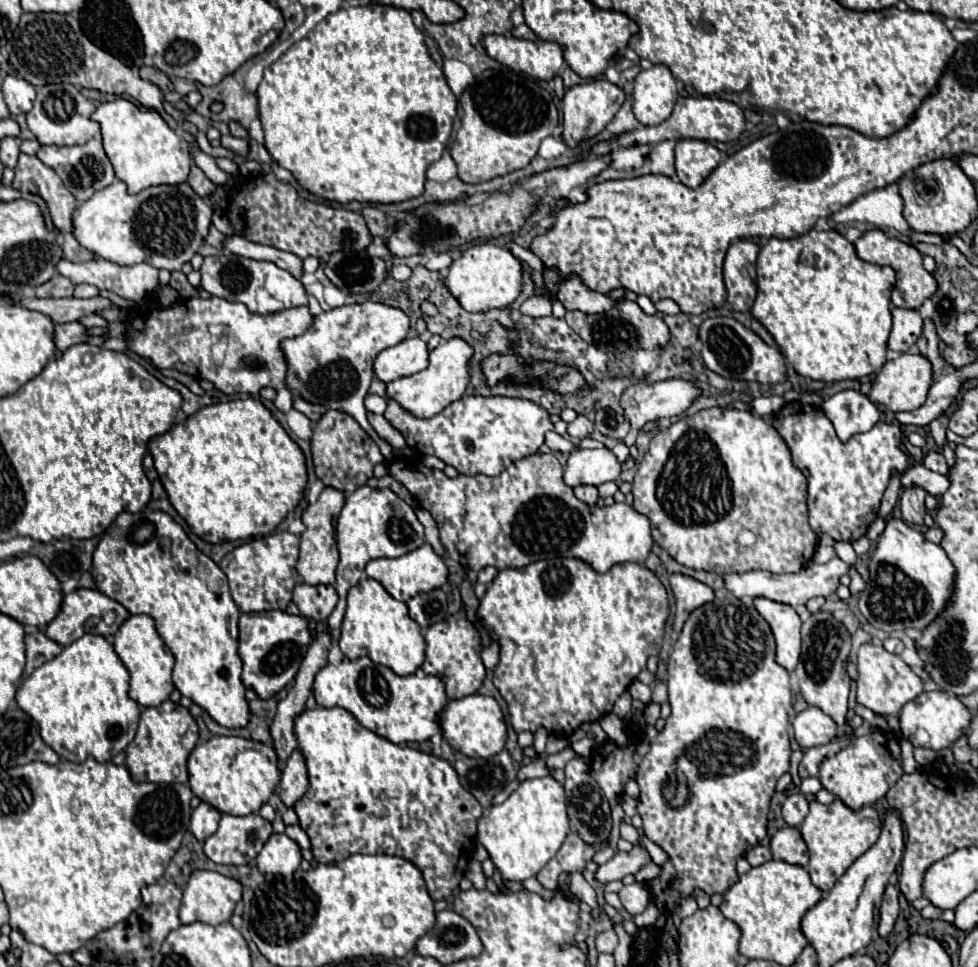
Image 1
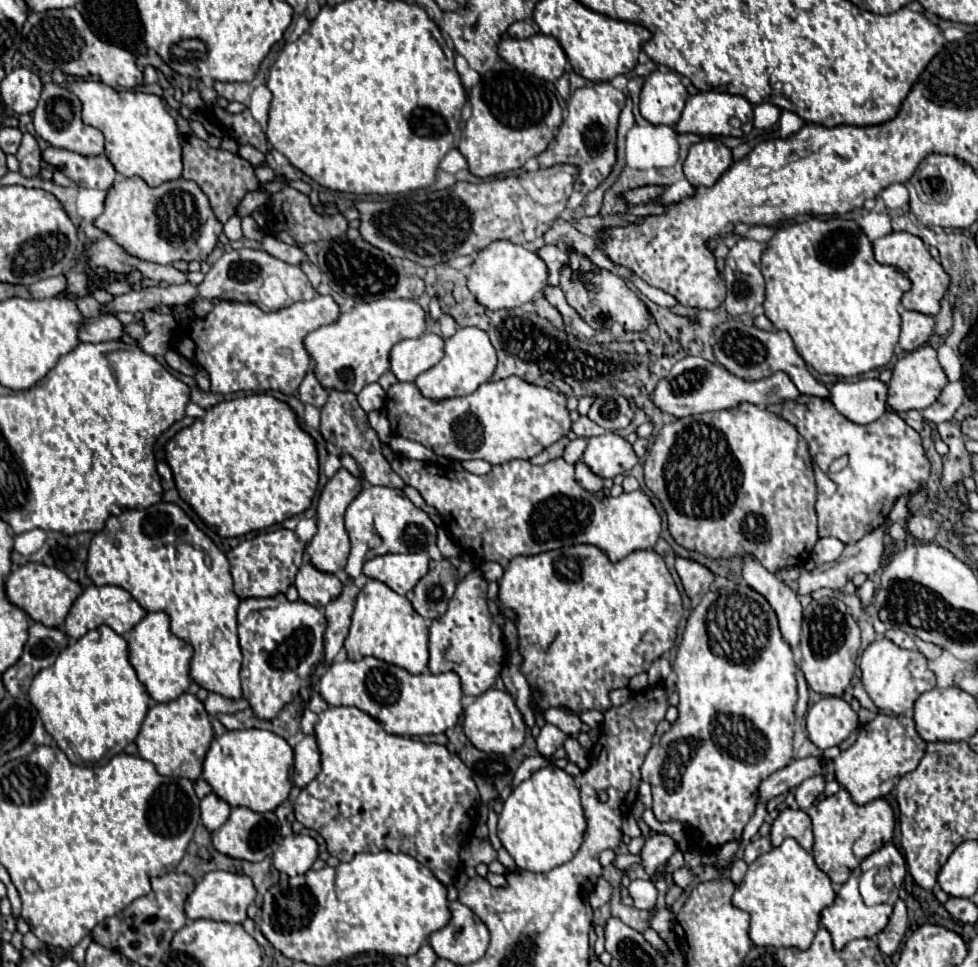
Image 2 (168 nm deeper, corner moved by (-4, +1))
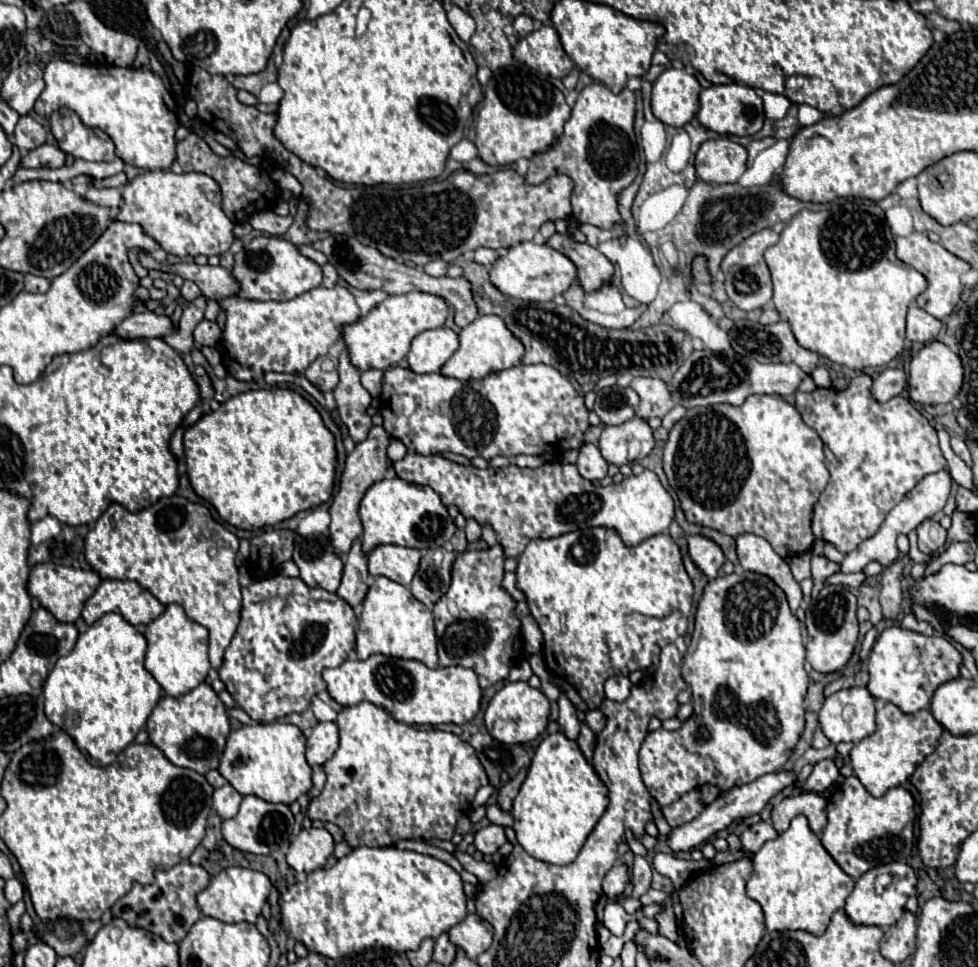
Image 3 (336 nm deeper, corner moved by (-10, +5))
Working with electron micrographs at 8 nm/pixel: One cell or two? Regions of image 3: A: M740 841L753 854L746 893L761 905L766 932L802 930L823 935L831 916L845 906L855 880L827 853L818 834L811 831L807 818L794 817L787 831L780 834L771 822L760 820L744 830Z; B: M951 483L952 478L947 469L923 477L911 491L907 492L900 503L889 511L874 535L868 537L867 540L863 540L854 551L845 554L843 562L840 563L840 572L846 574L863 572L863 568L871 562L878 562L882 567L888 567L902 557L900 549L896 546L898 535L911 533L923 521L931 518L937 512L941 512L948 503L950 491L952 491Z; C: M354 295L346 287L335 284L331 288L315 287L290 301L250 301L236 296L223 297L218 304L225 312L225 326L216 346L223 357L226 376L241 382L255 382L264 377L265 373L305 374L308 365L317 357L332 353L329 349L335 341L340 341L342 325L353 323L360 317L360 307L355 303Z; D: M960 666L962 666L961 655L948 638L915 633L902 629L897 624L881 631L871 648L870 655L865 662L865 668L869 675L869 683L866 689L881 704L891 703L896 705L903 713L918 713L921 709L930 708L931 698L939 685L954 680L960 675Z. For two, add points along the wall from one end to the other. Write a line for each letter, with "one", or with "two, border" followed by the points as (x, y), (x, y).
A: two, border (778, 835), (767, 840), (753, 854)
B: one
C: one
D: one

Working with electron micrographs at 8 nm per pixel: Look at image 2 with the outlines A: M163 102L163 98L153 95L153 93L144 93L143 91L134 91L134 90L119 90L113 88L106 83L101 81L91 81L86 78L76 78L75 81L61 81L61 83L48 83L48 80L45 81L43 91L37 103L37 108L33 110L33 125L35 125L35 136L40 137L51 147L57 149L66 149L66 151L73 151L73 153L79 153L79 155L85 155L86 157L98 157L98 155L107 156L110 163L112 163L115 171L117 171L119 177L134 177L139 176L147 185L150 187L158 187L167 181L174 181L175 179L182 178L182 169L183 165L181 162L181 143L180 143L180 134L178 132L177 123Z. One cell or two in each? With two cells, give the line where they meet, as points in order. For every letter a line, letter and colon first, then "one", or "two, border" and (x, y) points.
A: two, border (60, 84), (68, 88), (80, 102), (80, 118), (102, 134), (104, 153)

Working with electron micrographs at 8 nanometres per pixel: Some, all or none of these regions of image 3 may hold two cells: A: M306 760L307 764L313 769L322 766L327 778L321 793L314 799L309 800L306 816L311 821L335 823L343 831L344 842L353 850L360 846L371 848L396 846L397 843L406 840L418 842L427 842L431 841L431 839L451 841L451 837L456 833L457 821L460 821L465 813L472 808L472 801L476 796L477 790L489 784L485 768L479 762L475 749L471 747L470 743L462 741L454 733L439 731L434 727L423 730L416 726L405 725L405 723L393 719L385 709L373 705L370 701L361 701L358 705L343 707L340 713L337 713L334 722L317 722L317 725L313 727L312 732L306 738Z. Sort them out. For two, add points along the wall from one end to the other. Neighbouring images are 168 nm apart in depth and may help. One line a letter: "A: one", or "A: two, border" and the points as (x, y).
A: two, border (334, 721), (337, 727), (338, 746), (334, 753), (321, 765)

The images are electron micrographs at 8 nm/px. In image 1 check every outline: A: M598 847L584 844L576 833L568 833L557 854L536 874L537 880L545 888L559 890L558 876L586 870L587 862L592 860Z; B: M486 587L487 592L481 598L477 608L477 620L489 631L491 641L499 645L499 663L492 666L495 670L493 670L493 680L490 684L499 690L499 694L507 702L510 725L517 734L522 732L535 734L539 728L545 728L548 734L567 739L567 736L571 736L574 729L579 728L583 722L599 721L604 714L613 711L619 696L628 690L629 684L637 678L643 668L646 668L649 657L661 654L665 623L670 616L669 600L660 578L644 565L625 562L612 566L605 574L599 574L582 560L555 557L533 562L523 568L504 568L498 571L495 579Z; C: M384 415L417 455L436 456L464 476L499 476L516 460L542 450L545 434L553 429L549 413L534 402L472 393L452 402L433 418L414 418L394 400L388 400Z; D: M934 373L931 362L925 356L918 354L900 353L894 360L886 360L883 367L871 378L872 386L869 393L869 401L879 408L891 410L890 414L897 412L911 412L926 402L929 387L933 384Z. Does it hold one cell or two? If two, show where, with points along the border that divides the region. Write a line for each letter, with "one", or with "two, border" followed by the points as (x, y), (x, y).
A: one
B: one
C: one
D: one

